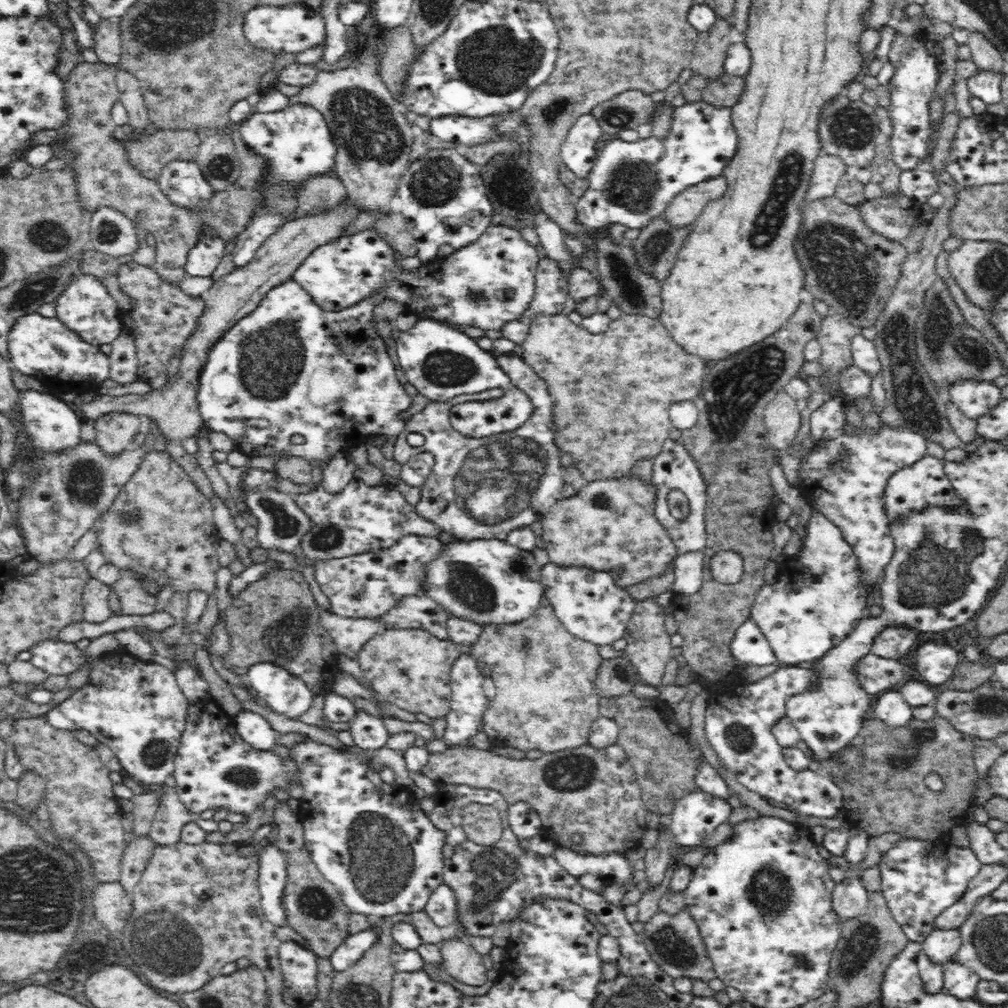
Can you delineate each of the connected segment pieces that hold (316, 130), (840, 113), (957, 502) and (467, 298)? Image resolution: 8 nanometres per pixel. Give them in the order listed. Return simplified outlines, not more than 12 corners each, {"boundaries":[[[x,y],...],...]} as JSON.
{"boundaries":[[[306,104],[236,130],[262,163],[257,207],[236,236],[252,262],[311,183],[337,177],[338,148]],[[842,92],[818,114],[821,152],[867,168],[880,133],[872,106]],[[930,455],[894,472],[879,502],[891,524],[932,508],[970,516],[944,463]],[[492,224],[411,269],[376,228],[316,248],[291,280],[337,311],[504,330],[541,260]]]}

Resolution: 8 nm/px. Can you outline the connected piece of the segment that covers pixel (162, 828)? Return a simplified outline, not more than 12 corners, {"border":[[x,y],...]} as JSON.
{"border":[[164,787],[164,798],[151,820],[157,846],[181,842],[184,826],[198,819]]}

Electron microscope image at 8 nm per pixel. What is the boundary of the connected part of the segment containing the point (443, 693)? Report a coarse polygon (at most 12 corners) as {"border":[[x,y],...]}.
{"border":[[394,628],[359,663],[380,699],[435,721],[468,643]]}

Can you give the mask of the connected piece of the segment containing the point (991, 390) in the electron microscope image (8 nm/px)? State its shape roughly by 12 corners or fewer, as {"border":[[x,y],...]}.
{"border":[[959,383],[947,394],[973,419],[994,408],[1000,389]]}

